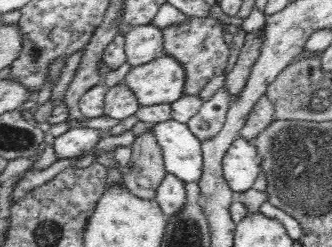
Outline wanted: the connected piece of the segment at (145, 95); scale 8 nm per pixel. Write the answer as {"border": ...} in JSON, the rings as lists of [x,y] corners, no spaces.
{"border":[[[164,54],[133,66],[122,82],[136,95],[140,106],[172,104],[184,95],[186,75],[180,61]]]}

